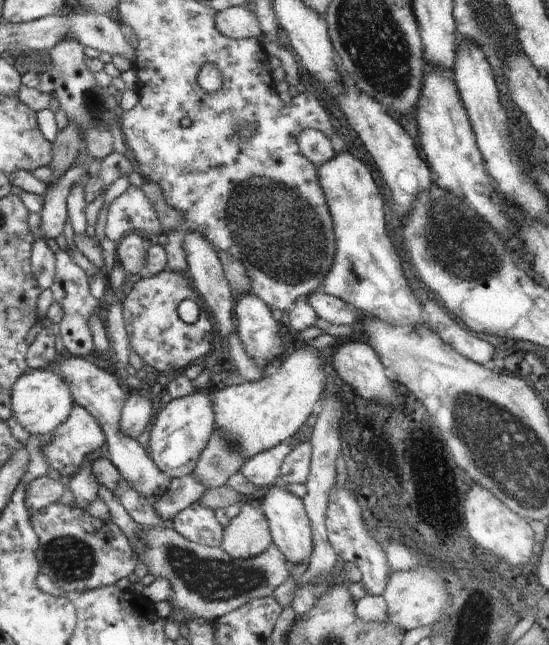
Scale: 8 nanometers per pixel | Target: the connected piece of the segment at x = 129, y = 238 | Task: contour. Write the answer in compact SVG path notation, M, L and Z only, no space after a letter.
M131 232L126 233L119 241L115 256L125 271L133 274L136 279L146 264L146 239L138 233Z

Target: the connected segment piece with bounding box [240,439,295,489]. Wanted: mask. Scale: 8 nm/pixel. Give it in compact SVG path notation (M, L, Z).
M288 439L281 445L244 461L240 471L257 489L269 488L279 481L279 468L282 466L282 461L294 448L294 442Z

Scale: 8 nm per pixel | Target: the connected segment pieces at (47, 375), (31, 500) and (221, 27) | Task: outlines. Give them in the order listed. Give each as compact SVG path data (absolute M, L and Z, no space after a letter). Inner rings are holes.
M31 369L14 381L10 391L12 416L31 435L50 435L71 414L74 399L62 376L44 369Z
M46 475L32 479L25 485L25 505L30 514L58 502L67 489L65 480L53 480Z
M230 7L218 11L215 16L215 27L225 37L231 39L260 39L261 26L257 16L244 7Z

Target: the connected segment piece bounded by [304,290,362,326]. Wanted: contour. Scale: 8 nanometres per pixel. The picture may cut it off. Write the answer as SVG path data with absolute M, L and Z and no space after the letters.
M319 290L306 295L304 299L307 303L310 303L318 318L323 318L330 324L338 324L338 326L346 324L346 326L350 326L358 322L362 316L359 311L346 304L342 299Z

